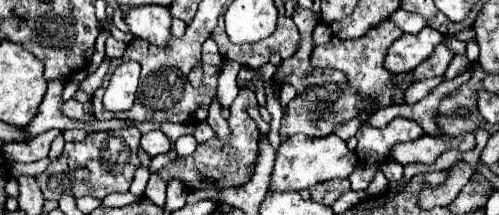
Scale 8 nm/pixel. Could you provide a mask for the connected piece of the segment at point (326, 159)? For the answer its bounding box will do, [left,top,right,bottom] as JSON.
[271,134,357,190]

